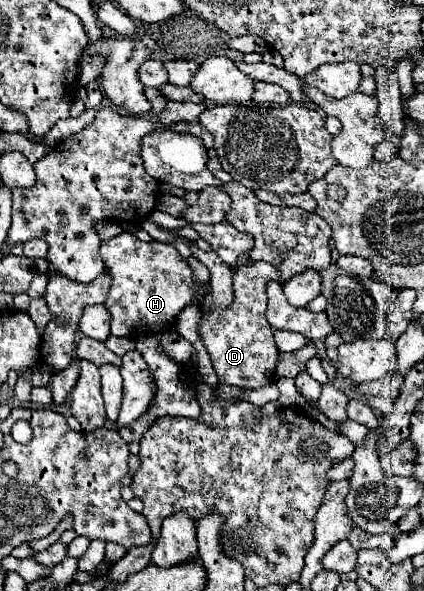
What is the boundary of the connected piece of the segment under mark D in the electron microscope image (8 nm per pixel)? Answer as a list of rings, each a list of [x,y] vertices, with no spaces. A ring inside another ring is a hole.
[[[257,261],[253,265],[241,265],[233,271],[233,289],[235,301],[229,307],[217,307],[211,313],[203,315],[201,321],[201,337],[211,355],[213,367],[219,375],[221,383],[235,385],[241,389],[257,389],[263,385],[271,385],[273,373],[279,361],[279,347],[273,339],[273,327],[265,319],[267,281],[277,277],[277,267],[265,261]]]

